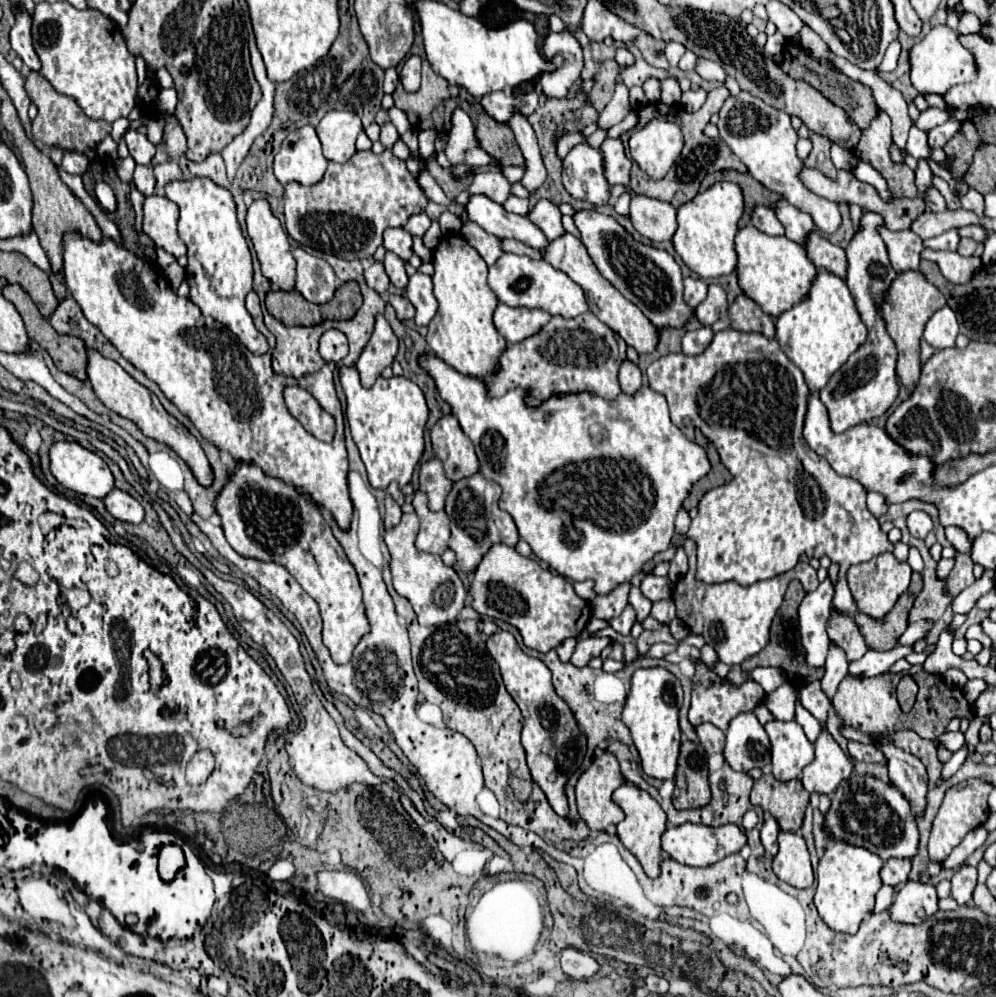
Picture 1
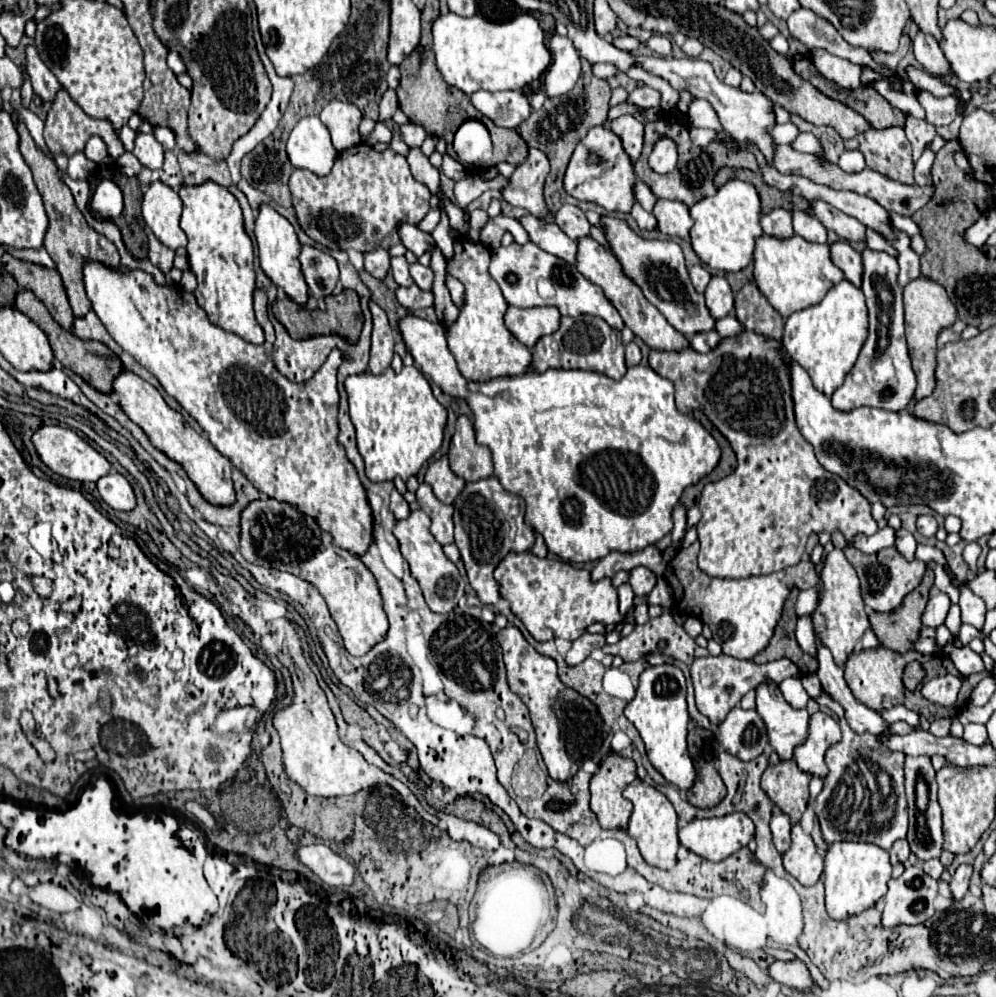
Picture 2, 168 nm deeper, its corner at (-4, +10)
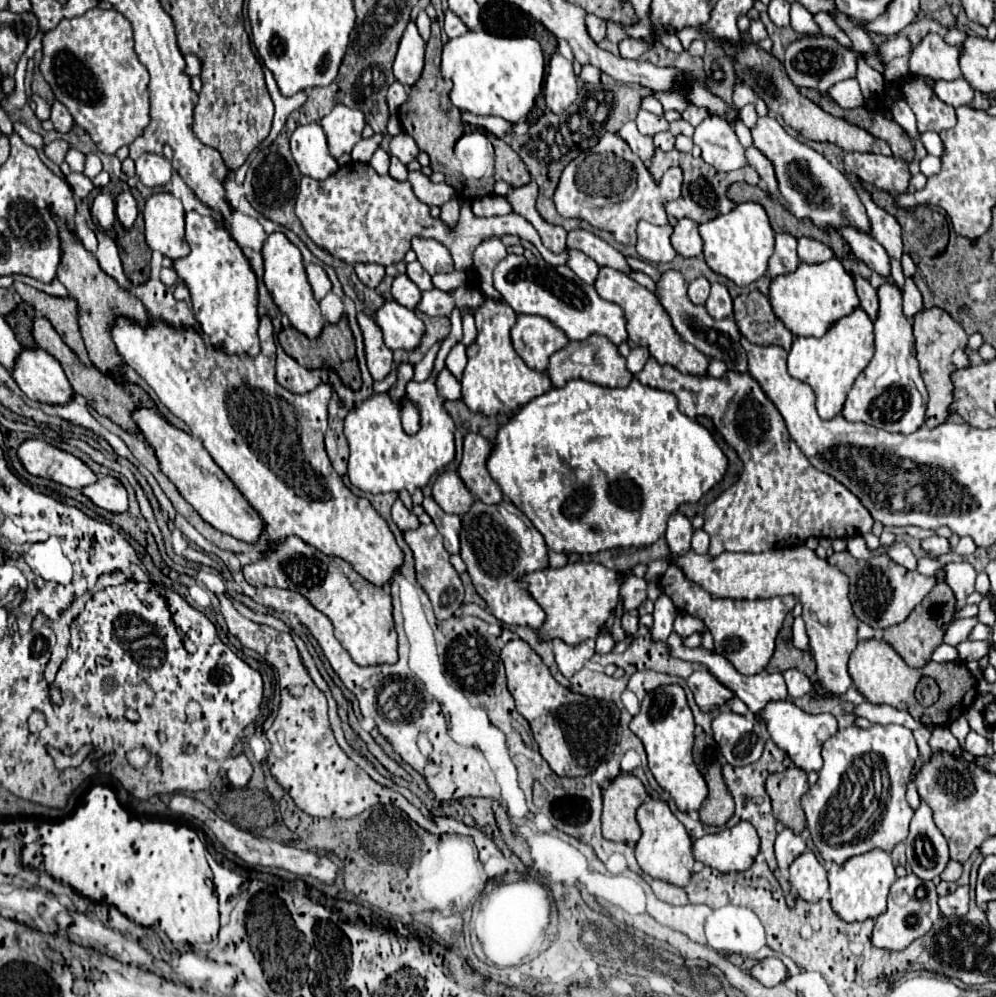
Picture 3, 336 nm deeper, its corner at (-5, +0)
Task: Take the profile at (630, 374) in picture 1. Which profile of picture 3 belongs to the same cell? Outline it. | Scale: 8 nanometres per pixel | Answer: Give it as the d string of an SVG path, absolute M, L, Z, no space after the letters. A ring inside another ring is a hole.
M635 347L635 349L631 349L631 353L629 353L629 357L627 357L627 369L635 375L635 373L639 373L643 367L645 367L645 363L647 363L647 359L651 357L651 353L645 349L645 347Z

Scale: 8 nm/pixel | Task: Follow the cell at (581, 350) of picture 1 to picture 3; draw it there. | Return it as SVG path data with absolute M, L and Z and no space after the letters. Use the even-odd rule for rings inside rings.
M591 335L585 341L569 343L561 351L553 353L547 375L551 377L555 387L565 387L565 383L571 379L583 379L583 381L591 381L597 385L605 385L605 387L627 387L629 381L633 379L633 375L629 373L629 369L625 365L625 359L619 355L617 347L609 339L599 337L599 335ZM593 349L595 349L595 357L589 355ZM597 349L601 349L601 353L597 353Z

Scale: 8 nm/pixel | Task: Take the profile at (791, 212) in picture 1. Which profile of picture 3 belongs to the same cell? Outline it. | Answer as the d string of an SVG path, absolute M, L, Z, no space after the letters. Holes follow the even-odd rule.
M807 237L799 239L799 261L801 263L817 265L817 263L829 261L831 257L833 257L833 251L827 245L813 241L813 239L807 239Z

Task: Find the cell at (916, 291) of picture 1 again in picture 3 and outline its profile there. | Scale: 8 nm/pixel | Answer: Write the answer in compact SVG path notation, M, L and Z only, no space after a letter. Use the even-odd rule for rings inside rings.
M925 309L915 315L913 321L913 333L917 339L917 359L921 365L921 373L929 391L929 403L927 403L927 417L925 425L929 429L945 423L949 419L949 407L953 403L953 383L951 383L951 373L957 369L969 367L969 357L965 355L967 349L967 333L959 323L953 321L949 313L943 309Z

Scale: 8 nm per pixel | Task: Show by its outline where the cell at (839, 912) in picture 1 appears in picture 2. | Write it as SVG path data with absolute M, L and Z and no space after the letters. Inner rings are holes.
M840 841L828 847L824 857L824 873L822 881L826 887L826 909L832 919L848 919L872 907L884 893L886 883L892 875L892 865L888 859L888 851L872 845L872 843L852 843Z

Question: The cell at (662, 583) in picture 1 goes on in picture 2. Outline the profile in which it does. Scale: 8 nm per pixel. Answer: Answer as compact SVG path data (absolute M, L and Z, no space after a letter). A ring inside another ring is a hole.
M636 567L636 569L632 569L628 583L632 585L632 589L638 597L646 597L658 583L658 575L654 571L650 571L648 567Z

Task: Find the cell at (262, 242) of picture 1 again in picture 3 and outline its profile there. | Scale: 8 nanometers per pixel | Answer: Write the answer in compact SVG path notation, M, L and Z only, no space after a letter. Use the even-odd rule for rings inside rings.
M273 233L269 235L269 239L263 245L263 261L265 261L265 285L275 301L275 305L281 309L283 315L289 317L291 325L303 333L309 339L317 339L325 327L319 303L313 297L311 285L307 281L305 275L305 267L303 267L303 259L301 259L301 251L283 235L283 233Z

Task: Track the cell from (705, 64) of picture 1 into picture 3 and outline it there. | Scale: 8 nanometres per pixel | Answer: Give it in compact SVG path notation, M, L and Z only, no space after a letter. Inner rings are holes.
M739 85L733 93L733 101L737 107L743 107L747 103L755 103L755 99L757 99L757 95L753 93L753 89L749 85Z

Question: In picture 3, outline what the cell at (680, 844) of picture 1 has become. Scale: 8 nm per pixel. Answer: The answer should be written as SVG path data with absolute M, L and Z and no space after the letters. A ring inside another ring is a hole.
M747 821L715 835L693 841L695 861L701 861L721 873L747 871L759 853L759 835Z

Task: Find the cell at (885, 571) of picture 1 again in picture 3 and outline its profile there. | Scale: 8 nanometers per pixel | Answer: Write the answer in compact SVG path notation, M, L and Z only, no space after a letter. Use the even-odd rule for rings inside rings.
M841 551L841 553L833 553L831 557L827 557L827 561L839 567L839 571L843 571L849 577L849 599L851 599L855 617L871 625L877 633L897 623L903 623L937 583L935 577L919 575L915 571L909 571L903 565L897 565L885 553L875 555L867 561L861 561L861 559L855 559L849 551Z

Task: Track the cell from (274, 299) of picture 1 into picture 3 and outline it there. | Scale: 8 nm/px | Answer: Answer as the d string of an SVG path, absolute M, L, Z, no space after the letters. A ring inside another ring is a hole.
M341 319L335 325L325 325L319 339L307 339L303 333L295 331L293 327L283 329L279 333L279 343L281 343L283 351L289 357L293 357L299 365L303 365L305 369L327 369L327 371L335 369L347 387L351 387L353 391L359 391L361 375L359 375L359 365L357 365L357 357L355 357L355 341L353 341L353 333L349 329L347 319Z

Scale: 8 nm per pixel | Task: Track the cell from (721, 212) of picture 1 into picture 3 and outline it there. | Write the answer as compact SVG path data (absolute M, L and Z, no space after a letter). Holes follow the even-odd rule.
M741 203L731 213L715 217L713 221L699 225L699 233L705 243L703 247L705 261L715 273L725 275L739 287L745 287L765 275L767 261L775 249L775 233L761 205Z

